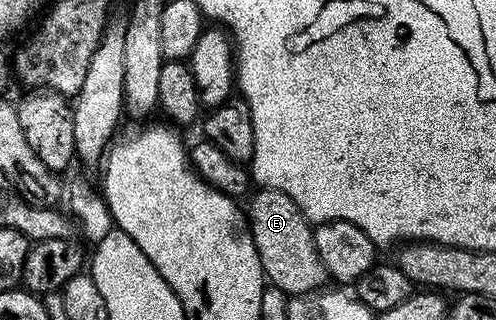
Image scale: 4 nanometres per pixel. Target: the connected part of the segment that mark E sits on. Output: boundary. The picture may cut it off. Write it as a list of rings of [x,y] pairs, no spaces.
[[[263,187],[257,191],[250,196],[249,226],[257,257],[261,257],[266,282],[270,286],[272,283],[277,290],[284,291],[284,296],[287,297],[320,290],[326,284],[323,282],[328,282],[329,276],[318,257],[312,224],[285,193],[272,187]]]

